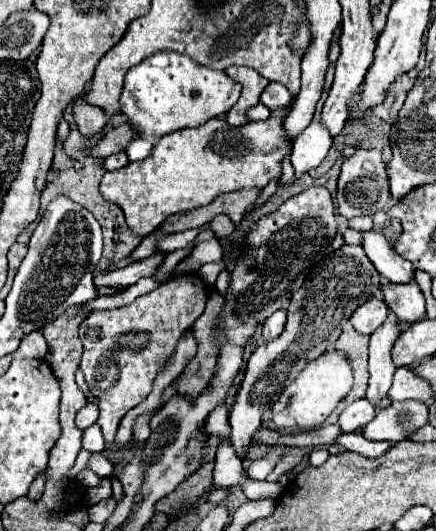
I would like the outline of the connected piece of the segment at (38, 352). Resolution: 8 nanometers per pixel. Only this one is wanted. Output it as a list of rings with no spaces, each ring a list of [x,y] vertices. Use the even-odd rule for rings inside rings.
[[[41,332],[27,334],[19,344],[19,358],[39,358],[43,360],[47,354],[47,342],[43,340]]]

